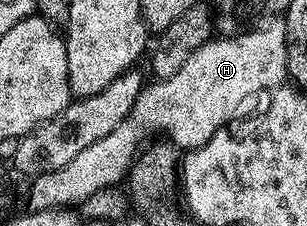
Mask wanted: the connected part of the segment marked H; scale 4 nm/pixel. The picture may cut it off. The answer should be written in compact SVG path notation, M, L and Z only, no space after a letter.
M269 21L260 29L243 31L240 35L210 38L208 43L185 57L175 77L150 82L150 87L149 84L142 86L129 116L115 125L107 137L95 141L95 145L87 145L75 161L67 161L67 165L54 171L40 172L41 183L35 184L29 195L28 210L75 209L87 201L91 193L113 187L120 179L122 182L128 176L139 148L154 133L167 137L178 149L201 147L211 141L213 134L226 126L225 122L236 113L244 99L260 91L276 89L286 82L284 29L284 22Z

